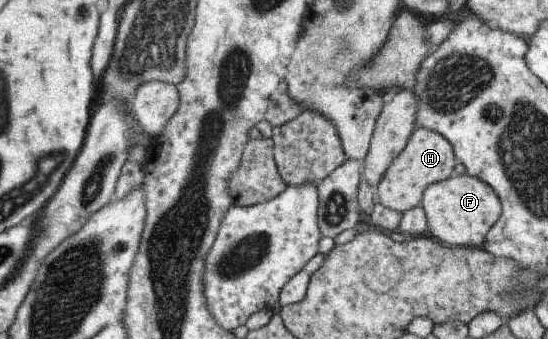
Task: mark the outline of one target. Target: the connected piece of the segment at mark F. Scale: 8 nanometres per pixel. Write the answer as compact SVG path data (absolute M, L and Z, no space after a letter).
M466 174L438 181L434 188L425 189L426 196L421 196L419 205L426 217L428 234L451 247L482 248L485 234L501 213L494 191L485 182Z

